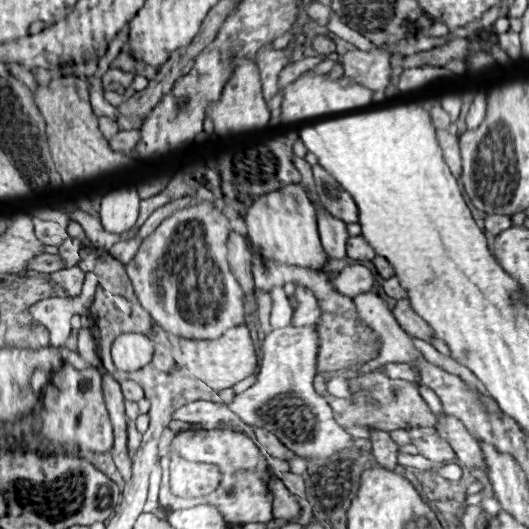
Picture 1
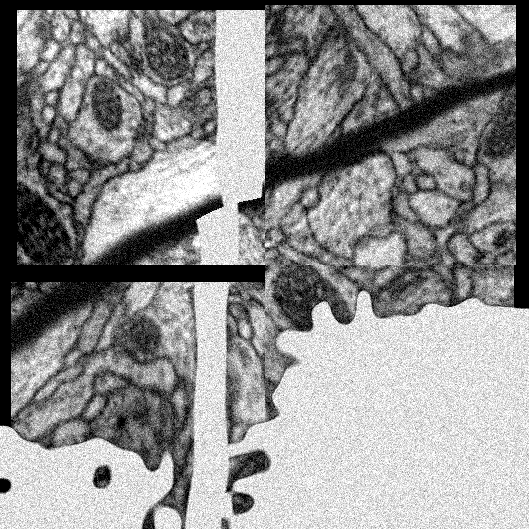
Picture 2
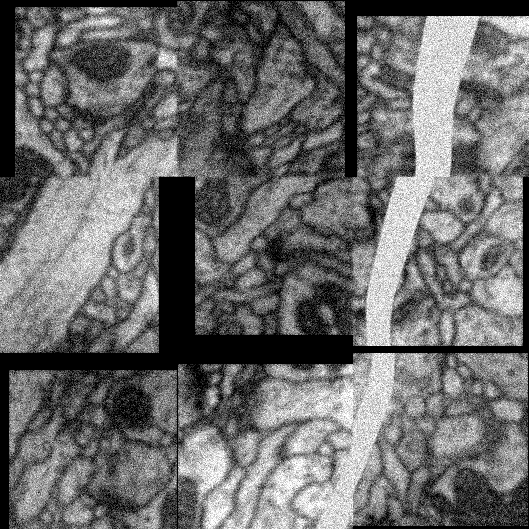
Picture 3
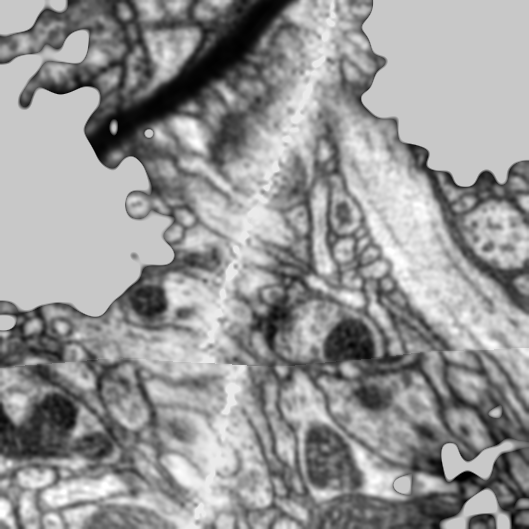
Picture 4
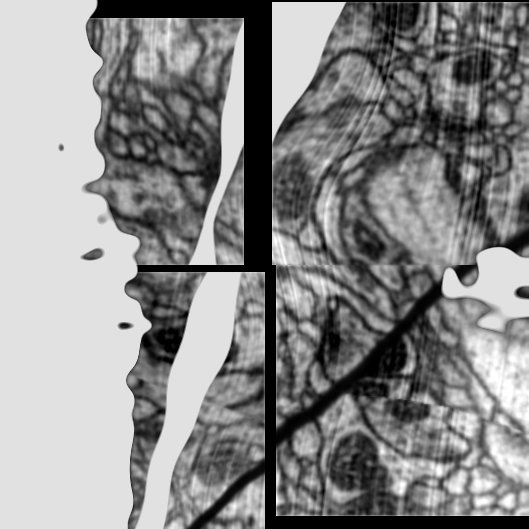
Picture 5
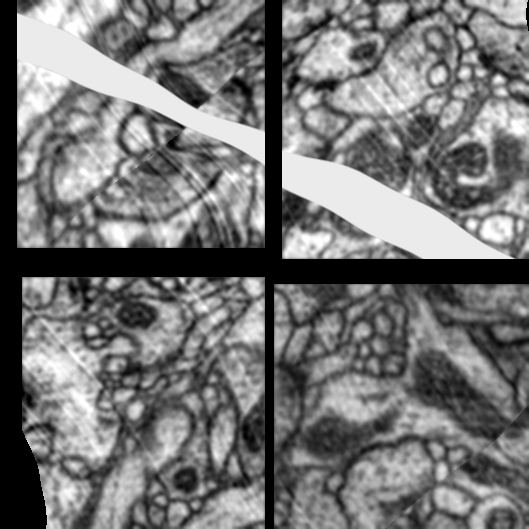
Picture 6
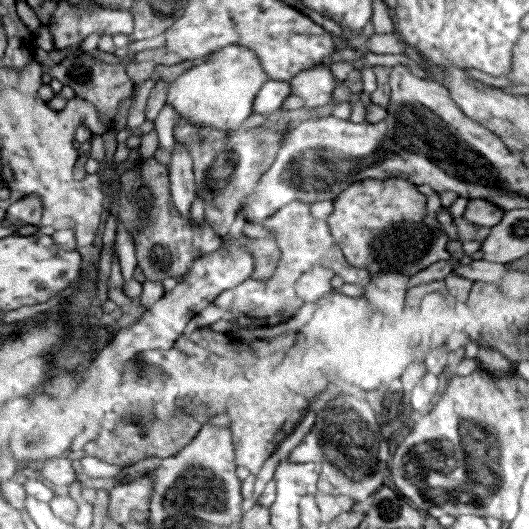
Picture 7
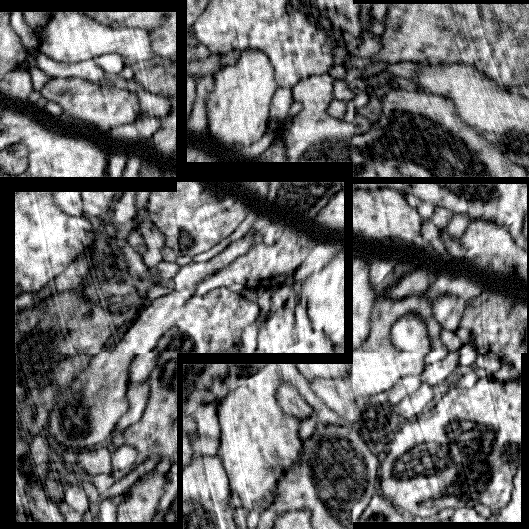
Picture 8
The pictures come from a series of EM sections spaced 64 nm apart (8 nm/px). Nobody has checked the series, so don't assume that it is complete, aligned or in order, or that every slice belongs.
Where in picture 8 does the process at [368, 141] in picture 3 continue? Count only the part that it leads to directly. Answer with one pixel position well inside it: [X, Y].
[359, 124]

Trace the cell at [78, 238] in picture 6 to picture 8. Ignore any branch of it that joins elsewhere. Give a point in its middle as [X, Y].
[99, 462]

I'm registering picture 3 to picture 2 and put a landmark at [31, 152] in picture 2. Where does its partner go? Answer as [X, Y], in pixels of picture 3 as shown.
[31, 121]

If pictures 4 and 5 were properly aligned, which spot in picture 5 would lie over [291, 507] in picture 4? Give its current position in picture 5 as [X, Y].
[310, 505]

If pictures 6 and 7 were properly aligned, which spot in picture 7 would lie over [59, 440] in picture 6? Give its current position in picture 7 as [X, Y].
[45, 217]

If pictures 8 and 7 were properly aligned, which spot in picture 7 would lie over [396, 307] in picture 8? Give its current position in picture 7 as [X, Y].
[423, 289]

